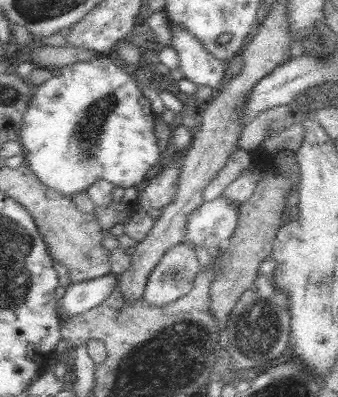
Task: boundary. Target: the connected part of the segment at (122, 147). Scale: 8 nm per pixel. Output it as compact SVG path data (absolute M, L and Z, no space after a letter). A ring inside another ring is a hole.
M95 56L92 60L75 62L72 65L59 68L59 72L54 74L50 80L44 82L41 86L34 87L31 101L23 116L23 121L16 132L23 149L24 164L27 164L30 170L46 186L72 198L75 197L76 193L85 191L93 182L100 179L111 182L115 187L121 186L124 189L130 188L130 186L137 186L142 180L145 180L144 176L148 174L148 170L152 170L156 163L160 161L160 148L158 148L158 140L156 135L154 135L155 117L156 115L150 107L150 101L143 96L143 92L140 91L137 83L131 78L128 69L118 66L112 59Z

